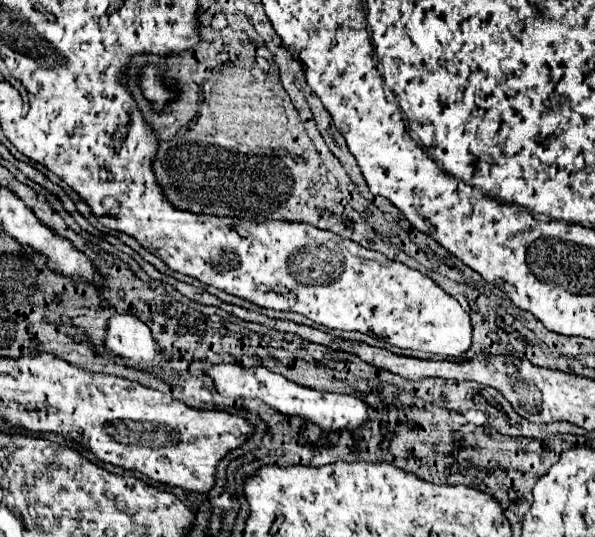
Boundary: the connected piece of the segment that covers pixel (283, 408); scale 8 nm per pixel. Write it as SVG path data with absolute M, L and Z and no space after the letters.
M211 364L205 370L215 388L217 394L223 398L241 398L241 400L261 400L275 408L277 412L285 416L297 416L303 418L315 426L319 426L323 432L337 432L337 430L357 430L369 420L369 412L373 410L367 402L355 398L355 396L343 396L343 394L331 394L331 392L319 392L307 386L301 386L293 380L287 380L281 374L271 372L265 366L239 366L239 364Z

